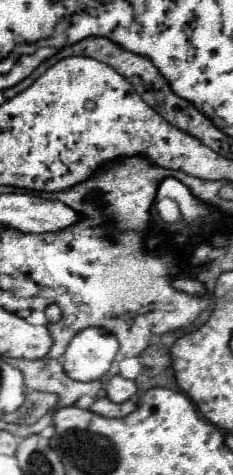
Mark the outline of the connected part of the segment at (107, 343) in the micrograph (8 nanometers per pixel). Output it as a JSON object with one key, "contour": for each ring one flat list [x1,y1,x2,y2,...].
{"contour":[[85,328,69,342,61,364,67,376,79,382,93,382,103,378,119,350,119,342,103,328]]}

